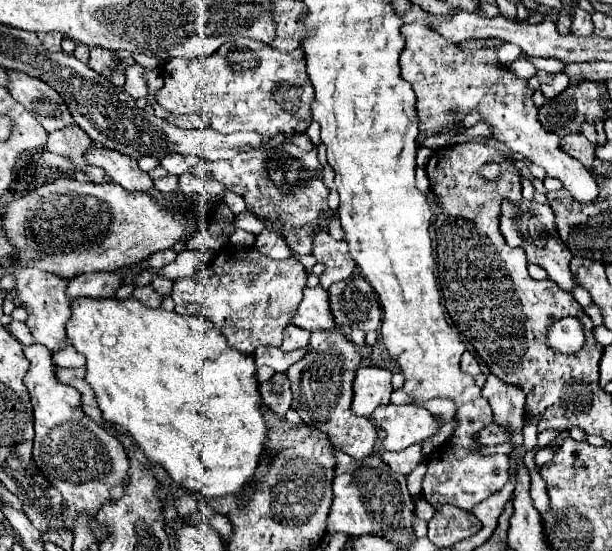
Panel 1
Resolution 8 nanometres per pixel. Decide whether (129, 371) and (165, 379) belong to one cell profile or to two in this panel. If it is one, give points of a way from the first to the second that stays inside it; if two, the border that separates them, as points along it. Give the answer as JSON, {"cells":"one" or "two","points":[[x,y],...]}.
{"cells":"one","points":[[148,375]]}

